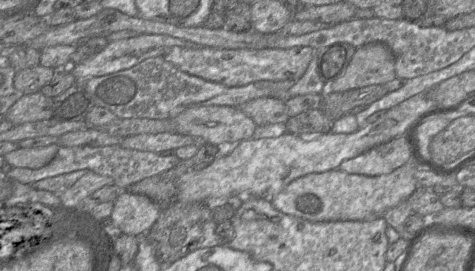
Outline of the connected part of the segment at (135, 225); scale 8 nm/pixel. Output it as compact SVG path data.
M123 190L114 201L110 215L122 233L146 235L160 215L159 206L143 194Z

